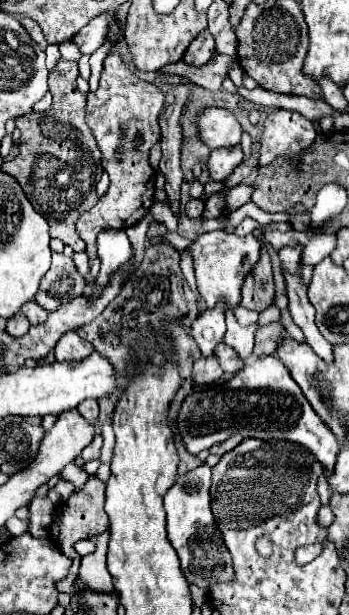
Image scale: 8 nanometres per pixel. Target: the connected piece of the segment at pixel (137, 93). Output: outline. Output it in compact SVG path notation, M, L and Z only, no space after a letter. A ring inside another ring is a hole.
M110 51L102 65L104 69L100 73L100 87L98 91L88 93L85 120L102 151L102 167L110 175L110 189L76 223L78 235L88 245L86 251L90 259L96 257L96 237L102 229L122 229L140 207L144 213L154 203L154 169L148 163L148 153L150 147L160 139L158 115L164 107L164 91L158 85L136 77L124 65L120 53ZM136 135L142 137L142 145L138 149L134 149Z

